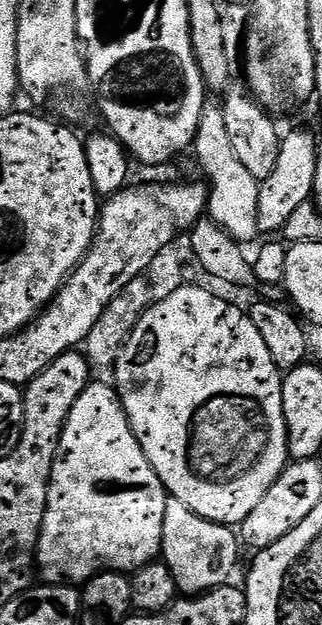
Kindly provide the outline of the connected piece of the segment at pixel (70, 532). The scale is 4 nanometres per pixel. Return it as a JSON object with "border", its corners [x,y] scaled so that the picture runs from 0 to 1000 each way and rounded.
{"border":[[[286,610],[264,626],[252,629],[252,635],[239,635],[239,642],[202,674],[202,686],[189,693],[183,717],[171,726],[171,742],[165,744],[165,757],[152,770],[152,789],[146,790],[146,806],[140,808],[140,834],[127,840],[127,853],[121,854],[115,878],[109,880],[115,914],[124,922],[134,918],[130,931],[146,936],[171,936],[186,930],[205,930],[220,936],[258,936],[267,934],[273,926],[286,926],[292,920],[304,920],[314,914],[342,910],[373,917],[416,917],[435,907],[450,906],[453,901],[484,899],[500,888],[500,859],[506,858],[506,842],[512,840],[512,808],[522,797],[506,771],[488,763],[475,744],[463,744],[463,738],[450,731],[450,725],[438,718],[413,686],[401,680],[401,667],[376,648],[366,626],[357,624],[342,611],[307,613],[307,610]]]}

